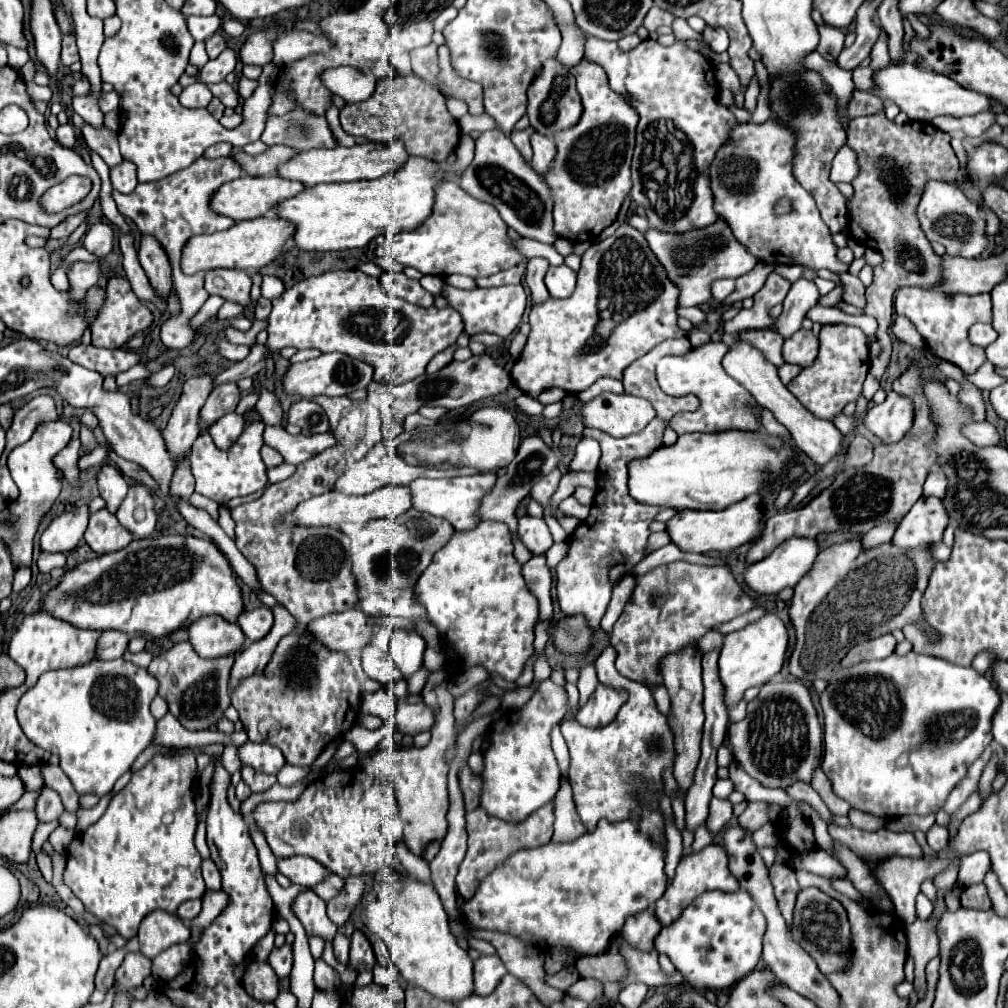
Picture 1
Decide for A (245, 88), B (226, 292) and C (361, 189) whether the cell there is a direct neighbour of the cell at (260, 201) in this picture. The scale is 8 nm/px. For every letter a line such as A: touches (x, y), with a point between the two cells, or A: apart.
A: apart
B: apart
C: touches (288, 198)

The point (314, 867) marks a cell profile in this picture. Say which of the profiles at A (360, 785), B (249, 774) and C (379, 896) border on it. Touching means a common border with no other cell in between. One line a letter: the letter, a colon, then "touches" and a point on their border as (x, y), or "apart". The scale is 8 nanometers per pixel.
A: touches (311, 858)
B: apart
C: apart

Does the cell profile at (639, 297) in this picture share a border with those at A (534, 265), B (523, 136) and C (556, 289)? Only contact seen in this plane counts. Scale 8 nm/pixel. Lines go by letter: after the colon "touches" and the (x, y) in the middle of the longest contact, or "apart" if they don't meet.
A: touches (543, 301)
B: apart
C: touches (571, 293)

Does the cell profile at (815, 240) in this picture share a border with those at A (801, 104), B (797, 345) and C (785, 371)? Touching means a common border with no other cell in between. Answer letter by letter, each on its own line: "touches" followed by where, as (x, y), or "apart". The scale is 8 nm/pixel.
A: touches (795, 175)
B: apart
C: apart

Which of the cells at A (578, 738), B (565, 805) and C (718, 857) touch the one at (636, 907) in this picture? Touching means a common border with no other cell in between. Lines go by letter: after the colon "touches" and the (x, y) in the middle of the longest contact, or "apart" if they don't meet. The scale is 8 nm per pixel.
A: touches (608, 821)
B: touches (568, 842)
C: touches (661, 896)

